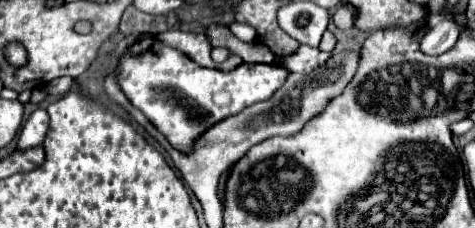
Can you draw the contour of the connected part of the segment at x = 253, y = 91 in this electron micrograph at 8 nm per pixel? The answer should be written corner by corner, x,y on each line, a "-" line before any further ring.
155,37
135,41
119,59
117,69
119,85
127,93
129,101
147,113
147,119
169,139
173,147
183,151
191,151
199,133
213,123
229,115
237,115
253,103
269,99
289,77
289,71
277,63
241,63
231,71
205,69

